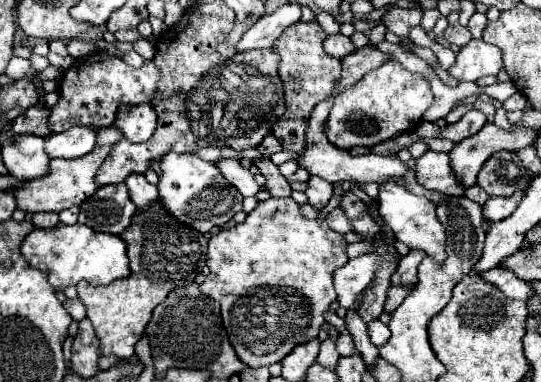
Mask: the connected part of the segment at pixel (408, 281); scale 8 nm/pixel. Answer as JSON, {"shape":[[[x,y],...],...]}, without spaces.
{"shape":[[[415,249],[409,255],[401,257],[397,271],[391,277],[391,285],[415,285],[417,283],[417,265],[423,261],[425,253]]]}

